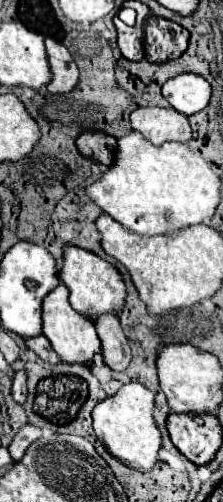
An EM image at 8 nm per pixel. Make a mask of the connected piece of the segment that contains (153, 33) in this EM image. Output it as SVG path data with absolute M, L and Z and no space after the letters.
M150 16L144 30L144 54L148 62L160 64L180 58L188 48L188 32L164 18Z

